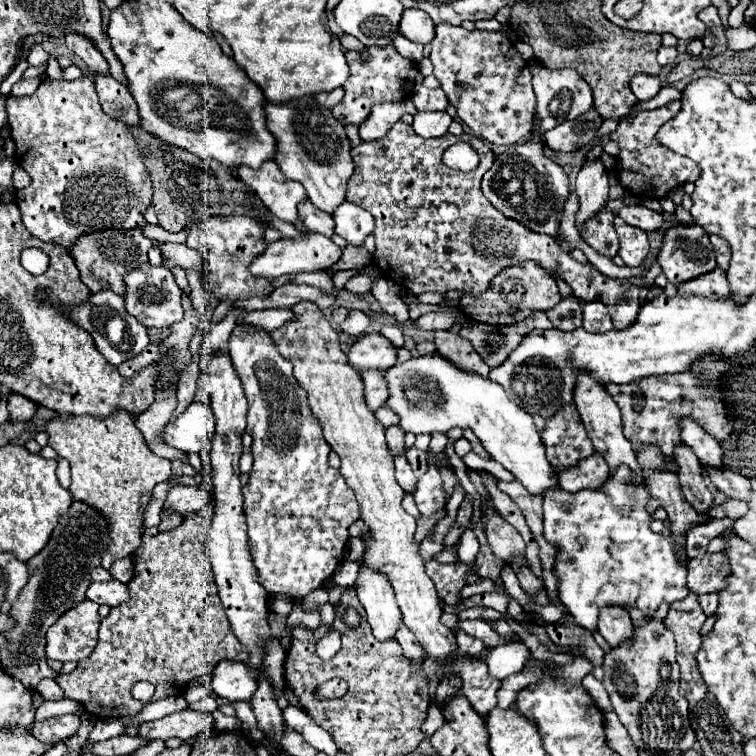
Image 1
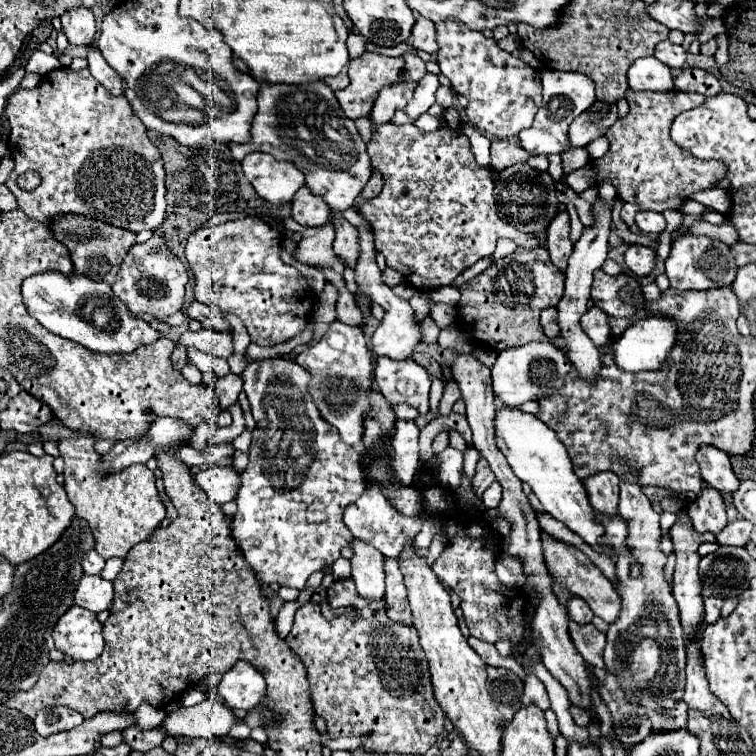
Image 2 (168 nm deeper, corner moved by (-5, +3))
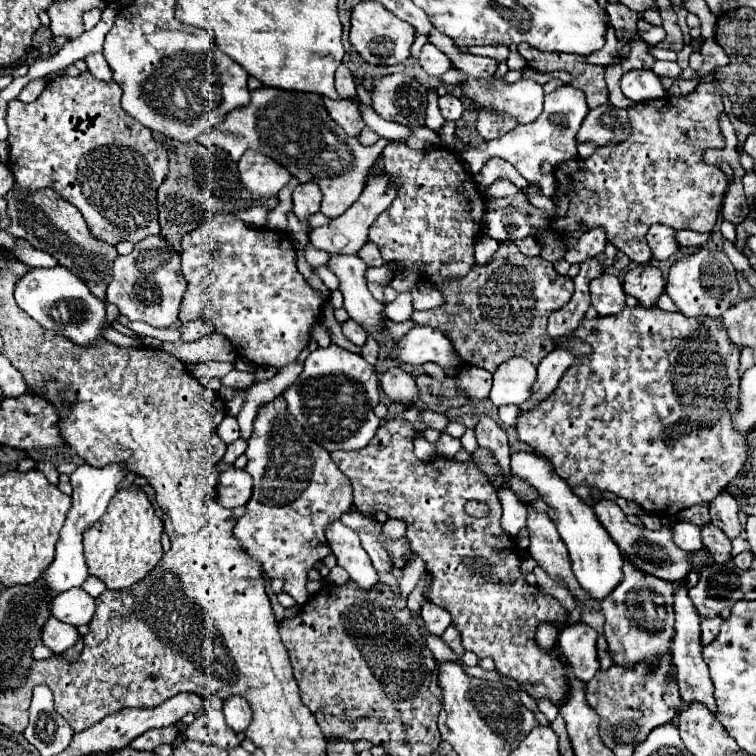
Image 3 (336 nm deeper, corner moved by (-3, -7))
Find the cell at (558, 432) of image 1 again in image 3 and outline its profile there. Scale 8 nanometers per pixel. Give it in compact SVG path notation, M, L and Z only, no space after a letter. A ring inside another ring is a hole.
M638 305L634 309L624 307L618 315L596 317L590 321L582 319L578 329L574 329L570 335L554 339L554 345L568 347L570 339L590 343L592 353L578 357L578 361L574 361L574 365L570 365L566 369L558 387L554 389L554 393L546 401L542 401L530 413L524 413L518 417L516 429L518 429L518 437L524 443L528 443L534 451L544 453L552 461L558 475L562 475L562 479L566 479L568 485L584 485L584 487L596 487L600 491L610 491L616 497L624 497L628 501L634 501L644 511L654 513L654 515L676 515L682 509L688 509L696 503L714 499L714 495L718 495L722 489L726 489L726 485L738 475L738 471L742 469L742 465L748 457L748 443L746 443L746 437L736 433L732 427L732 415L738 411L738 393L740 393L740 377L738 377L740 353L728 341L724 327L716 319L710 319L710 317L690 319L690 317L684 317L682 313L668 313L668 311L662 311L658 307L644 309L642 305Z

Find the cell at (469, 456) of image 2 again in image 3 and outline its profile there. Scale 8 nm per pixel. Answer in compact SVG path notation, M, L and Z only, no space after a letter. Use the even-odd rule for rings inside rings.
M468 427L466 429L466 433L462 435L462 447L468 451L468 453L474 453L476 449L478 449L478 441L476 441L476 435L474 435L474 429L472 427Z

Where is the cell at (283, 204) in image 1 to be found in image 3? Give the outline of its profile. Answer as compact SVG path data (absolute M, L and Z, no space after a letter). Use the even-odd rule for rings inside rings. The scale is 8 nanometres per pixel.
M246 151L238 161L238 171L242 183L258 195L276 197L280 189L290 181L290 173L280 163L266 155L258 155L256 151Z

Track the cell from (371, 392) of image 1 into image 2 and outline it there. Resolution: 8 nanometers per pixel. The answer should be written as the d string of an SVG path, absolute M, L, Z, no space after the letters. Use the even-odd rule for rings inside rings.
M378 357L374 367L374 381L378 391L390 405L406 403L419 410L424 416L429 411L430 379L428 371L412 359L388 359Z

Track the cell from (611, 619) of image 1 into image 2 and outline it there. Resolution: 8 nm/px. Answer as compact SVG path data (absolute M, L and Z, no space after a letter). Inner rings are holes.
M542 535L542 547L544 547L544 557L546 557L546 565L548 565L550 575L554 579L562 581L572 591L572 595L578 595L584 601L588 601L594 615L598 615L606 623L616 621L616 615L620 613L620 595L614 591L612 583L602 575L602 571L582 551L578 551L578 549L550 537L550 535Z

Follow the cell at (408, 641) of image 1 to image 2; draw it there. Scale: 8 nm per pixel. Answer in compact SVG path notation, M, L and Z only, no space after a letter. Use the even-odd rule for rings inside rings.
M386 559L386 607L388 617L402 625L412 625L410 605L406 599L406 589L402 583L402 573L396 559Z

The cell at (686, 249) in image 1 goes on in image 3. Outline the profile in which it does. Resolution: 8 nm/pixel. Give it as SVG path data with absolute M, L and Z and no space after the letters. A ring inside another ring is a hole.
M700 249L698 253L678 261L672 265L668 273L666 293L676 303L678 311L686 317L718 317L726 309L730 309L738 295L738 281L736 281L736 269L722 251L706 251Z

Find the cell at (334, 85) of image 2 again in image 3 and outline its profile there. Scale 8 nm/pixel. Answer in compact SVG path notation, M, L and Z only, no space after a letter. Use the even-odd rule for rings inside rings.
M340 65L336 69L336 91L342 97L354 97L356 95L356 83L354 83L354 77L346 65Z

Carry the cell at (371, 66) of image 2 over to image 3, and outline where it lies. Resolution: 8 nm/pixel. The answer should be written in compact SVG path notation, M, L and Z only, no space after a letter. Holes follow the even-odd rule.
M322 97L324 107L328 111L328 115L346 131L346 135L350 137L358 137L360 131L364 129L364 121L360 115L360 109L350 103L350 101L330 101L328 97Z

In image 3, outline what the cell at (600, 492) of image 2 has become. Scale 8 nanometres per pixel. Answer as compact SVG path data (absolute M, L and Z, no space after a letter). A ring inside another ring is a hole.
M606 499L600 503L594 503L594 513L600 519L600 523L604 525L604 529L610 533L614 543L620 547L624 557L630 559L634 563L634 567L638 567L640 571L646 571L648 575L666 579L670 583L678 583L678 579L686 579L688 573L692 571L692 561L690 561L688 553L682 551L680 547L676 547L676 543L672 539L670 521L662 521L662 529L658 529L658 531L642 529L638 525L632 525L614 501L606 501ZM640 539L644 539L644 543L640 543Z

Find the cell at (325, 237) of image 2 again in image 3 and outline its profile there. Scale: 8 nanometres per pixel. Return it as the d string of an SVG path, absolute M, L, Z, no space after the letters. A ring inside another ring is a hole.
M380 173L380 175L376 175L376 177L370 177L370 179L366 181L366 187L364 187L364 191L360 193L358 201L356 201L344 215L340 215L338 219L330 221L330 223L324 225L324 227L318 227L318 229L312 229L312 231L310 231L310 243L312 243L314 247L318 247L318 249L324 249L324 251L332 253L332 255L334 255L334 253L340 253L340 255L358 255L358 251L368 243L368 229L370 229L370 225L374 223L374 219L376 219L384 209L390 207L390 203L394 201L396 191L398 191L398 187L396 187L396 183L392 183L390 175Z

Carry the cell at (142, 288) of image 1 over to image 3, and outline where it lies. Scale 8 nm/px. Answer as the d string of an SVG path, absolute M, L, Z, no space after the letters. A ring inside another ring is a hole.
M150 235L134 245L134 251L114 259L112 281L106 289L106 301L116 305L132 321L144 321L152 327L170 327L178 321L186 281L180 271L180 253L160 235Z

